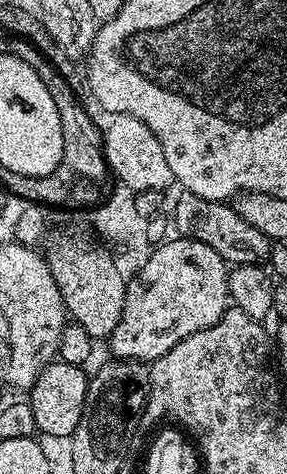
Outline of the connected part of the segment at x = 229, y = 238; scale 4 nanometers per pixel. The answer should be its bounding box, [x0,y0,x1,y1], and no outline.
[171,193,271,265]

